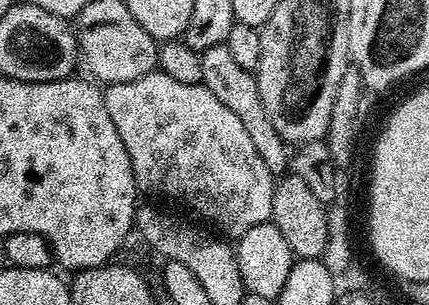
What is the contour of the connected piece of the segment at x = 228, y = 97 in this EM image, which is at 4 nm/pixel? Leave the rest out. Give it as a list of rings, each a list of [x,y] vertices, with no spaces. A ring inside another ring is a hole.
[[[227,45],[200,52],[200,60],[202,61],[200,82],[206,89],[210,89],[210,93],[214,93],[214,97],[218,97],[218,101],[222,101],[222,105],[226,105],[226,109],[230,109],[230,113],[238,117],[238,121],[242,121],[246,133],[250,133],[250,141],[254,141],[254,149],[258,149],[258,157],[266,161],[266,169],[270,169],[272,176],[283,176],[290,167],[290,147],[274,129],[273,122],[266,115],[266,109],[258,93],[255,74],[242,69],[242,65],[234,62],[234,56],[231,55]]]

